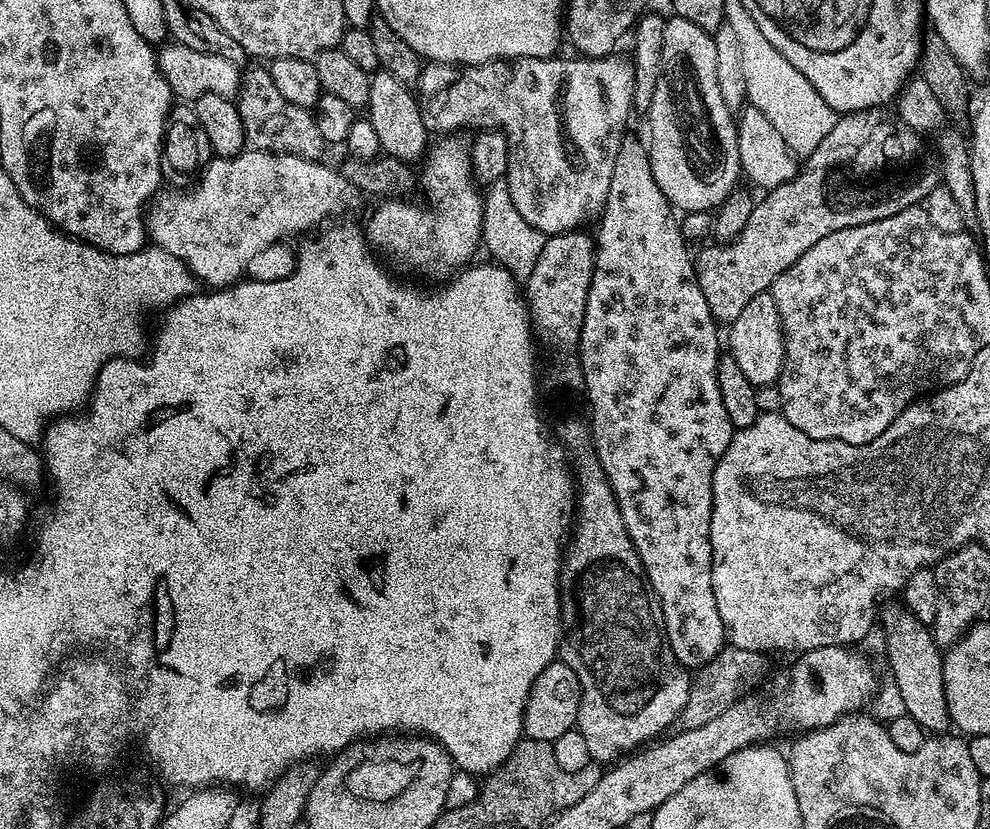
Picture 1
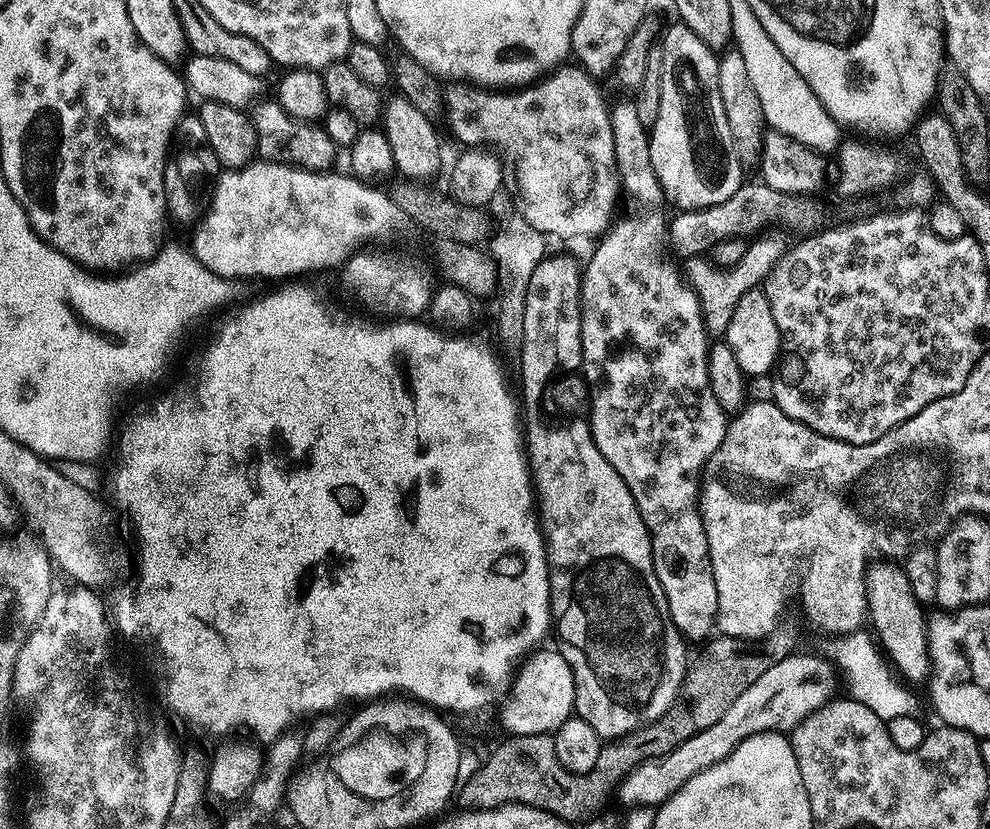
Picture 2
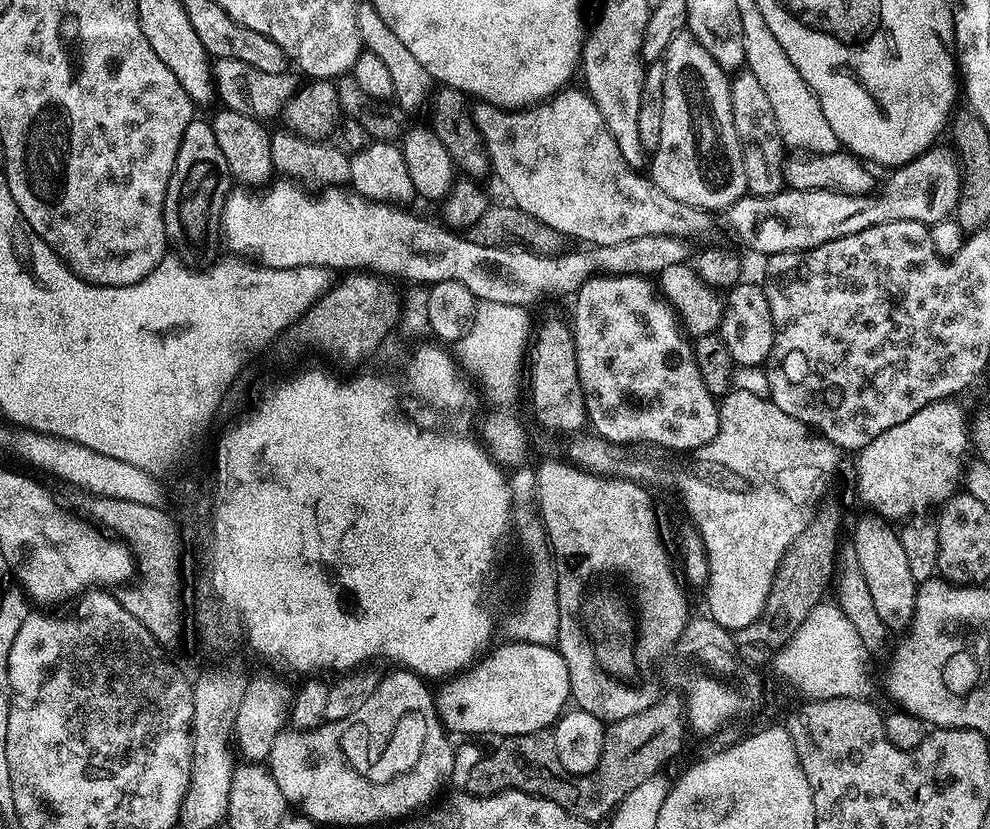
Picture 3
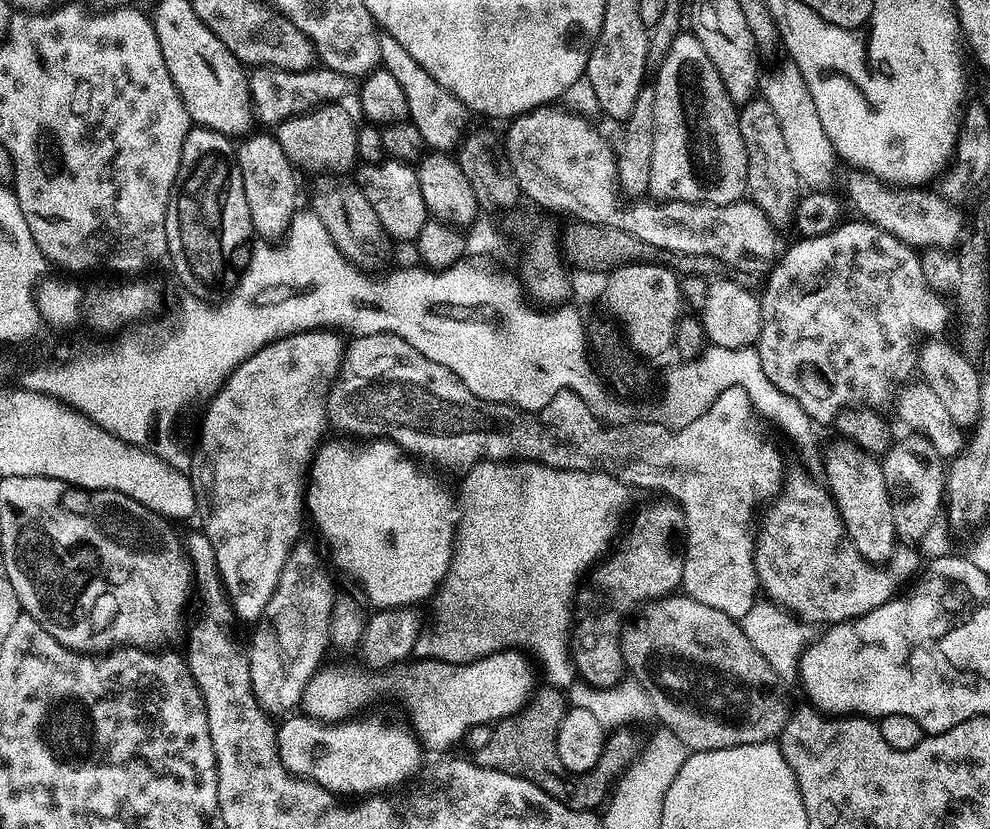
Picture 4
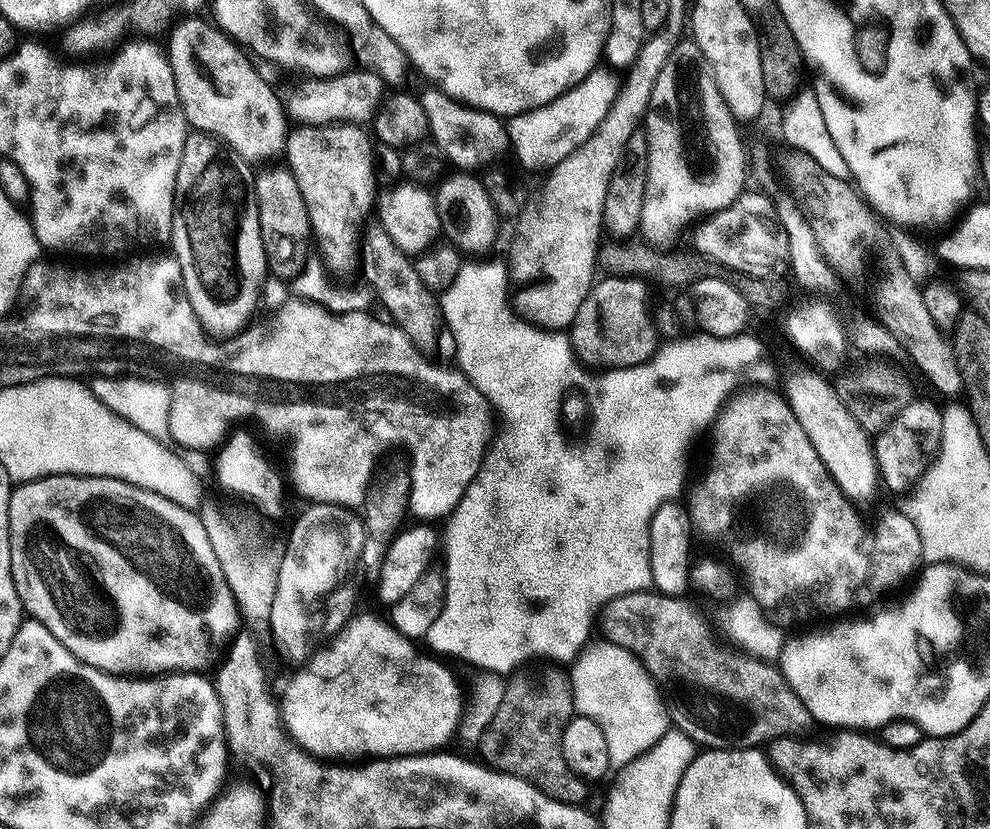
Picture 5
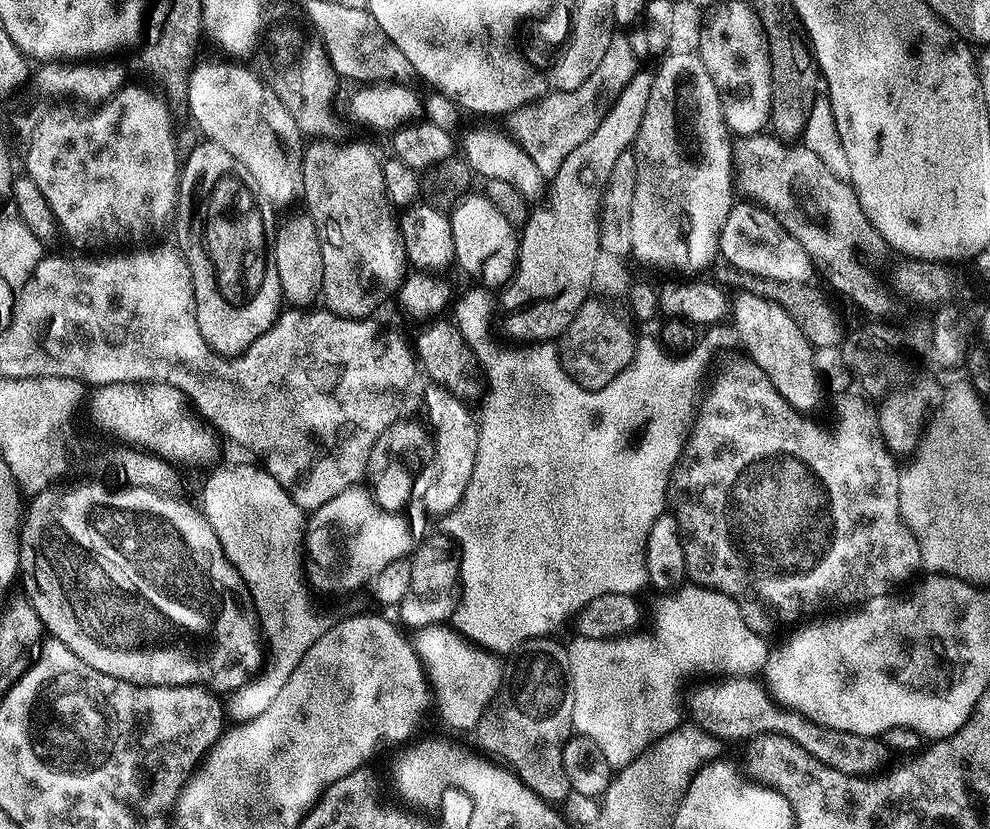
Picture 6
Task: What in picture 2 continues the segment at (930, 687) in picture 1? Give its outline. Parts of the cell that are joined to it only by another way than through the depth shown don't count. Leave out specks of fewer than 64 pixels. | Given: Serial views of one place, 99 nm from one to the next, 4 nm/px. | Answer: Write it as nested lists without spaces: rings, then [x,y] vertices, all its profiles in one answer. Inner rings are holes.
[[[896,562],[873,563],[867,569],[864,578],[864,591],[868,593],[867,619],[870,624],[872,620],[873,629],[871,628],[871,631],[878,641],[883,655],[890,661],[891,667],[905,681],[925,681],[930,670],[928,658],[929,625],[926,623],[926,616],[924,620],[925,609],[920,601],[914,598],[914,590],[910,590],[910,582],[906,578],[903,567]]]

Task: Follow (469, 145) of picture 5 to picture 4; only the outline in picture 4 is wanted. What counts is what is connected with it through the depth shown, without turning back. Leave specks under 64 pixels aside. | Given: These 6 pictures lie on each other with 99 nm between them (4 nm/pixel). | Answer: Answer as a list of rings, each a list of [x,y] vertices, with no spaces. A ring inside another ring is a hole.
[[[380,32],[378,50],[380,64],[396,79],[398,86],[402,86],[402,90],[406,93],[408,120],[414,126],[418,126],[418,134],[422,134],[425,145],[438,152],[455,149],[469,123],[467,120],[470,119],[470,113],[464,107],[464,103],[454,94],[450,94],[446,86],[430,78],[430,74],[426,74],[426,70],[422,70],[422,66],[418,66],[418,62],[410,58],[410,50],[406,50],[406,46],[402,46],[402,42],[398,42],[398,38],[394,38],[389,32]]]

